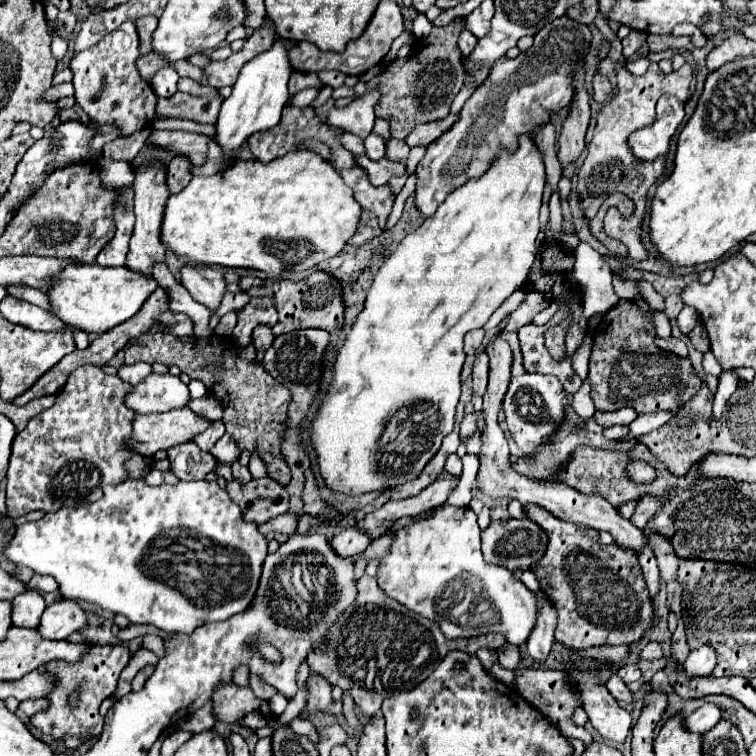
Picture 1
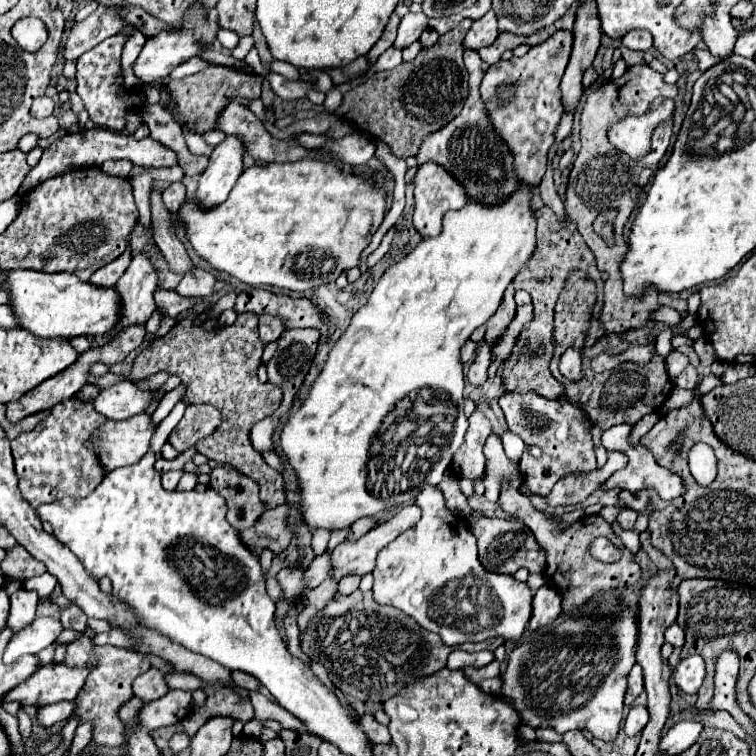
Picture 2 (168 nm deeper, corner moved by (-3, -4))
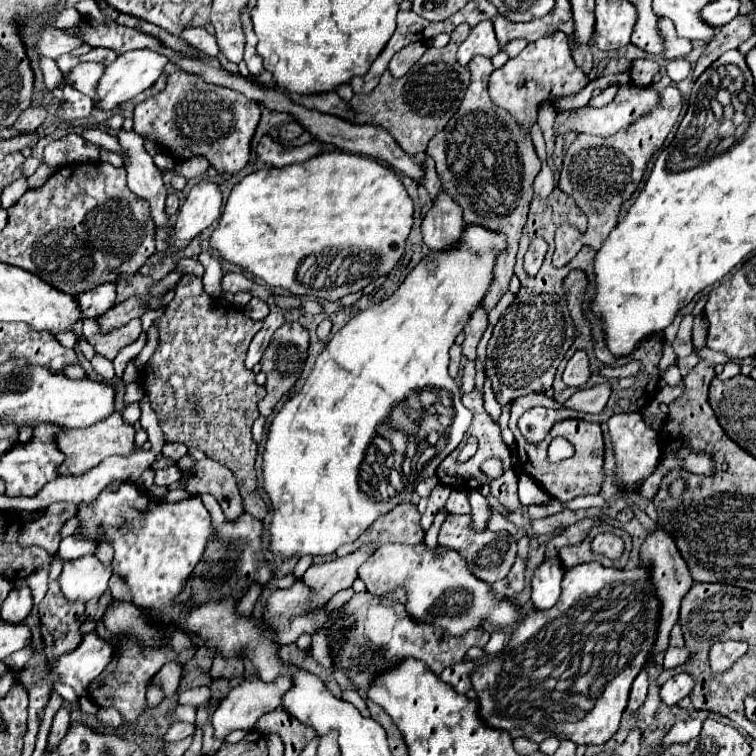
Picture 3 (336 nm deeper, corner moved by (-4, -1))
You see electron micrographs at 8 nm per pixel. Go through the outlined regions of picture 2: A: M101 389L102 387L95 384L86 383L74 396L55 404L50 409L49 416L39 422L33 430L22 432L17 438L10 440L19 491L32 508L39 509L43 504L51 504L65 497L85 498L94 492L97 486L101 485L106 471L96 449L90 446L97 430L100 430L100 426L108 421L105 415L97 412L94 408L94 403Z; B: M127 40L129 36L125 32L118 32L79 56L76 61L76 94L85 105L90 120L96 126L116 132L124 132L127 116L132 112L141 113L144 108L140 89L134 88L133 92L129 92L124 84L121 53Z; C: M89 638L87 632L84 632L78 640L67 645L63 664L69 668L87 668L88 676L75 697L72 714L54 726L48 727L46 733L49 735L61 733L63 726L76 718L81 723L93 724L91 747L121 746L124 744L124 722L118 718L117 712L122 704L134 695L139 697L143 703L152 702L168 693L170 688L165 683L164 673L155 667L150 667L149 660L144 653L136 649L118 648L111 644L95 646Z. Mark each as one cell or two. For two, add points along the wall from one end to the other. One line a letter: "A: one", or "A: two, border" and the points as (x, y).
A: one
B: one
C: two, border (150, 667), (132, 682), (133, 695)

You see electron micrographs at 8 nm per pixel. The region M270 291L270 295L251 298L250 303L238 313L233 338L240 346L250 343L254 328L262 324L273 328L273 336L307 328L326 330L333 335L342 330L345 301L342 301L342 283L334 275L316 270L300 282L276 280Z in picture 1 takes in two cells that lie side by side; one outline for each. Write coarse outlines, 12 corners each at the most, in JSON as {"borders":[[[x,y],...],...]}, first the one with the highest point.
{"borders":[[[316,270],[276,280],[273,336],[342,330],[342,283]],[[256,296],[237,315],[233,338],[244,347],[257,326],[274,327],[273,297]]]}

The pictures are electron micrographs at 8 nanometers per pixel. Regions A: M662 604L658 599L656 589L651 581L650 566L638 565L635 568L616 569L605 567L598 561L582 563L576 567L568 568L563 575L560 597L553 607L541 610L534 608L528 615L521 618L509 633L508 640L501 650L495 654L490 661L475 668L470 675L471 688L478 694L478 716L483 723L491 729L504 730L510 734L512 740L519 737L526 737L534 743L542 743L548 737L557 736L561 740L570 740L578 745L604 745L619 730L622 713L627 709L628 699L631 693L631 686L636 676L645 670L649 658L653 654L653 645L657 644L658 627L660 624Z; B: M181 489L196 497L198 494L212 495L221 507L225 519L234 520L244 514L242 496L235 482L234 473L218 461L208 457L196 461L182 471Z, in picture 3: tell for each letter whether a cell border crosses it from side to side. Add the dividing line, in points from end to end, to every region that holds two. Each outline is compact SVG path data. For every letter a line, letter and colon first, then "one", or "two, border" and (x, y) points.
A: one
B: one

